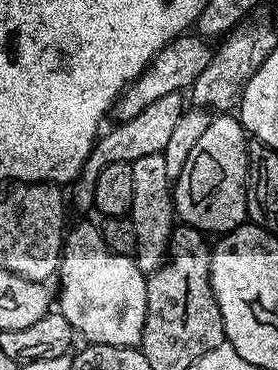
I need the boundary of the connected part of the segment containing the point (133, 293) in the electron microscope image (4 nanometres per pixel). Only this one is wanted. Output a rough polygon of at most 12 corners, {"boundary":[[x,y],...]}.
{"boundary":[[100,227],[66,231],[57,310],[88,343],[138,347],[147,278]]}

